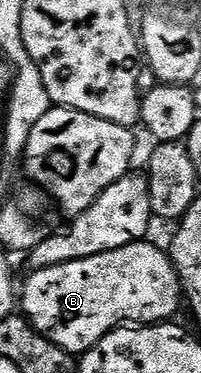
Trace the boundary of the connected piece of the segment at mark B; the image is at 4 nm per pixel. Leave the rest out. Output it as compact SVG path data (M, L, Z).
M152 240L131 242L129 246L123 246L117 250L111 250L110 252L102 252L98 256L90 256L86 260L74 260L66 264L58 264L54 268L32 270L29 275L29 278L24 282L24 286L22 282L22 313L24 317L28 319L30 325L32 325L38 333L42 336L46 336L54 344L58 344L58 348L62 348L65 352L73 356L82 356L86 351L93 350L111 330L123 327L125 324L167 323L169 320L175 319L172 317L179 312L180 302L182 306L182 287L180 285L180 277L176 271L176 265L172 263L171 257L169 257L165 251L163 254L163 252L152 243Z

